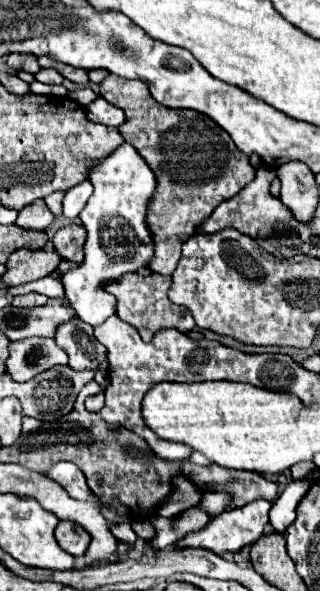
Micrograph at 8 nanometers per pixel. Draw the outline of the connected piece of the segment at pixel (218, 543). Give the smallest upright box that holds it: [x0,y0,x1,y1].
[179,500,271,554]

